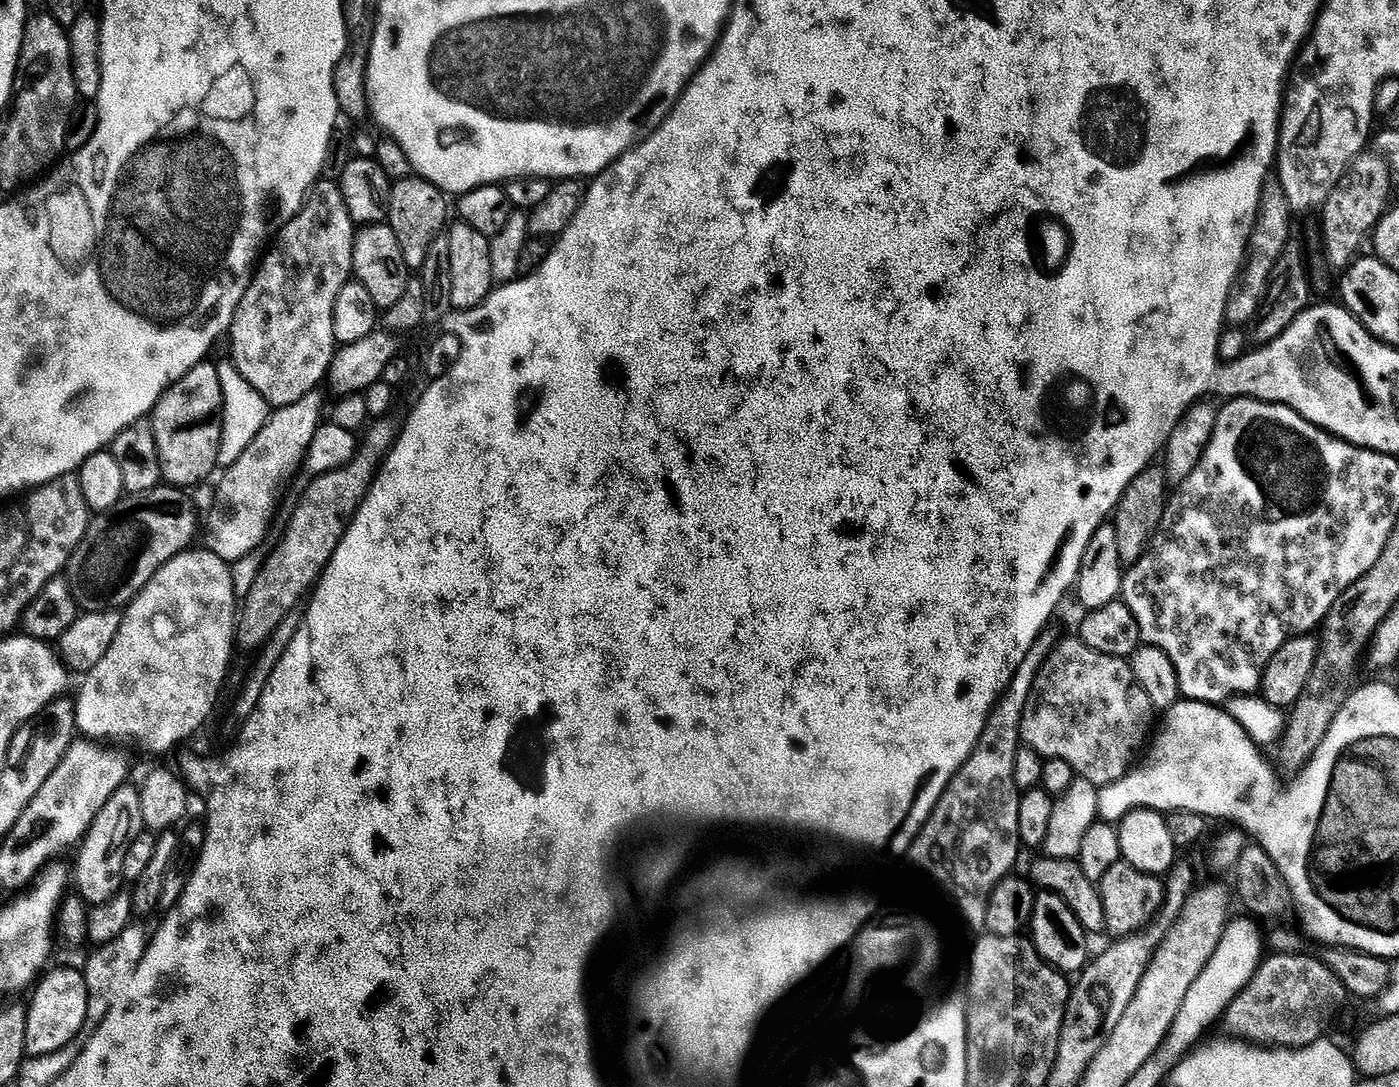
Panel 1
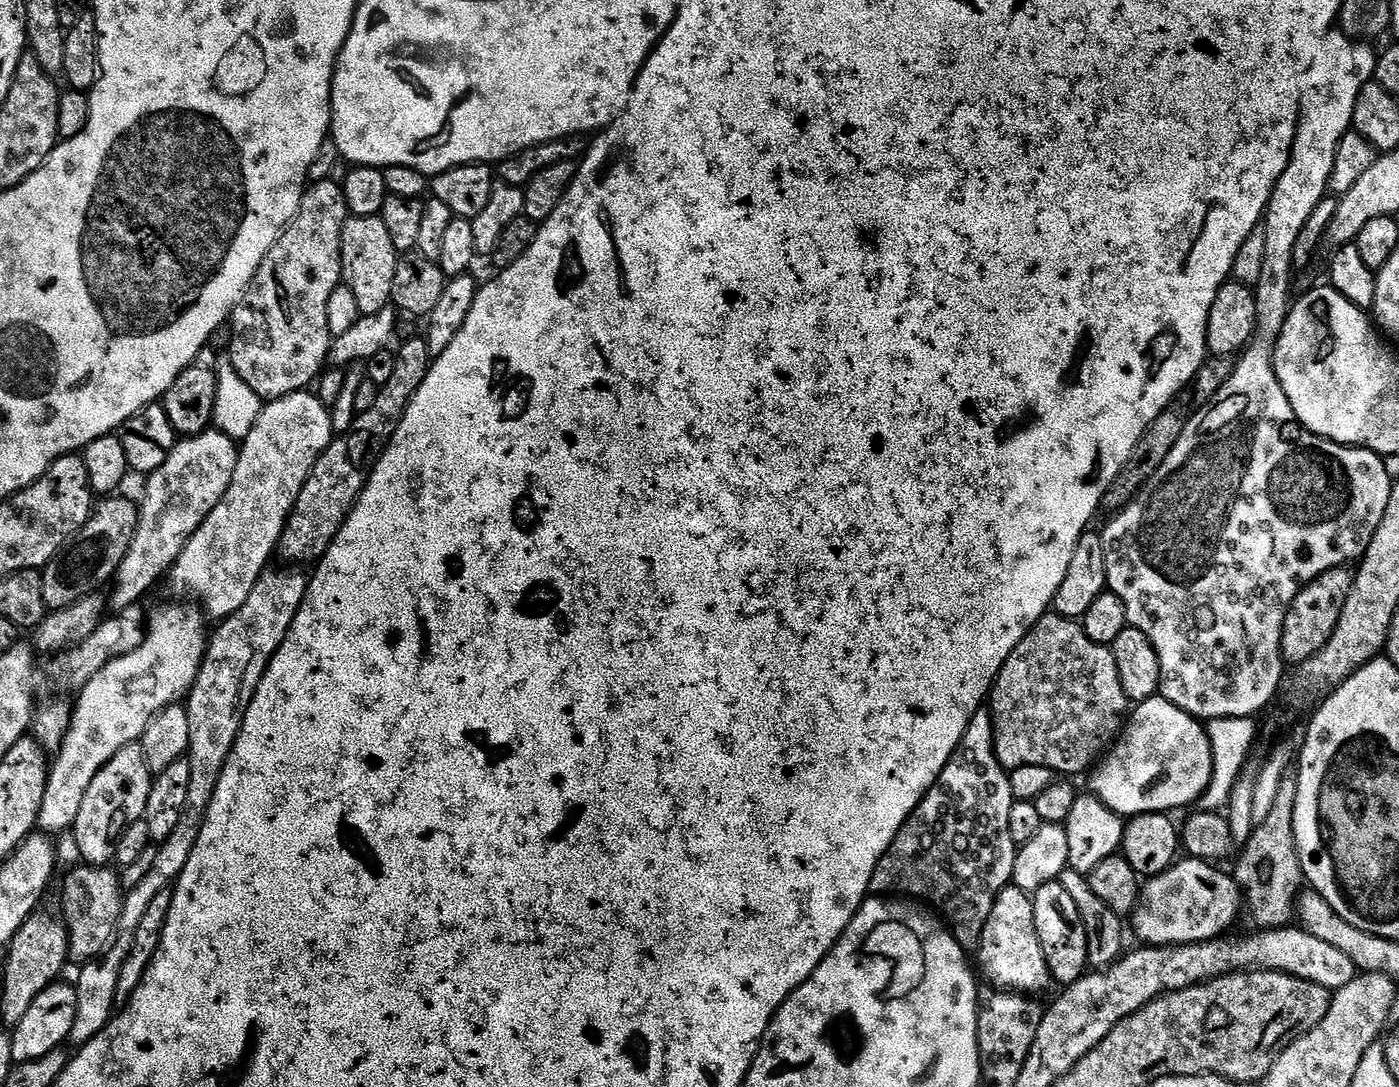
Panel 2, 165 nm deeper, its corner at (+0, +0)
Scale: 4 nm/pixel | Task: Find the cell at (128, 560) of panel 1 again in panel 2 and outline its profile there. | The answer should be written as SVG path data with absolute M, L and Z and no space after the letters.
M112 494L95 505L92 517L80 527L74 539L67 545L66 551L58 553L42 570L42 594L49 610L69 608L84 596L101 591L104 583L111 581L119 564L128 553L136 533L136 524L140 521L140 509L137 501L123 500L120 494Z

